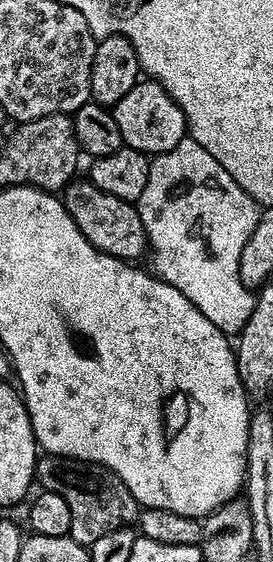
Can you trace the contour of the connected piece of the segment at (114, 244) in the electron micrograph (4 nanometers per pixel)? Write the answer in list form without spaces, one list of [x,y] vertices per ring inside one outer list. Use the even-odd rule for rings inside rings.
[[[80,178],[63,189],[62,199],[70,218],[74,218],[74,226],[86,234],[86,242],[98,250],[119,260],[139,261],[139,256],[149,251],[148,235],[142,226],[142,218],[138,214],[135,203],[114,198],[114,194],[106,194],[98,190],[92,181]]]

